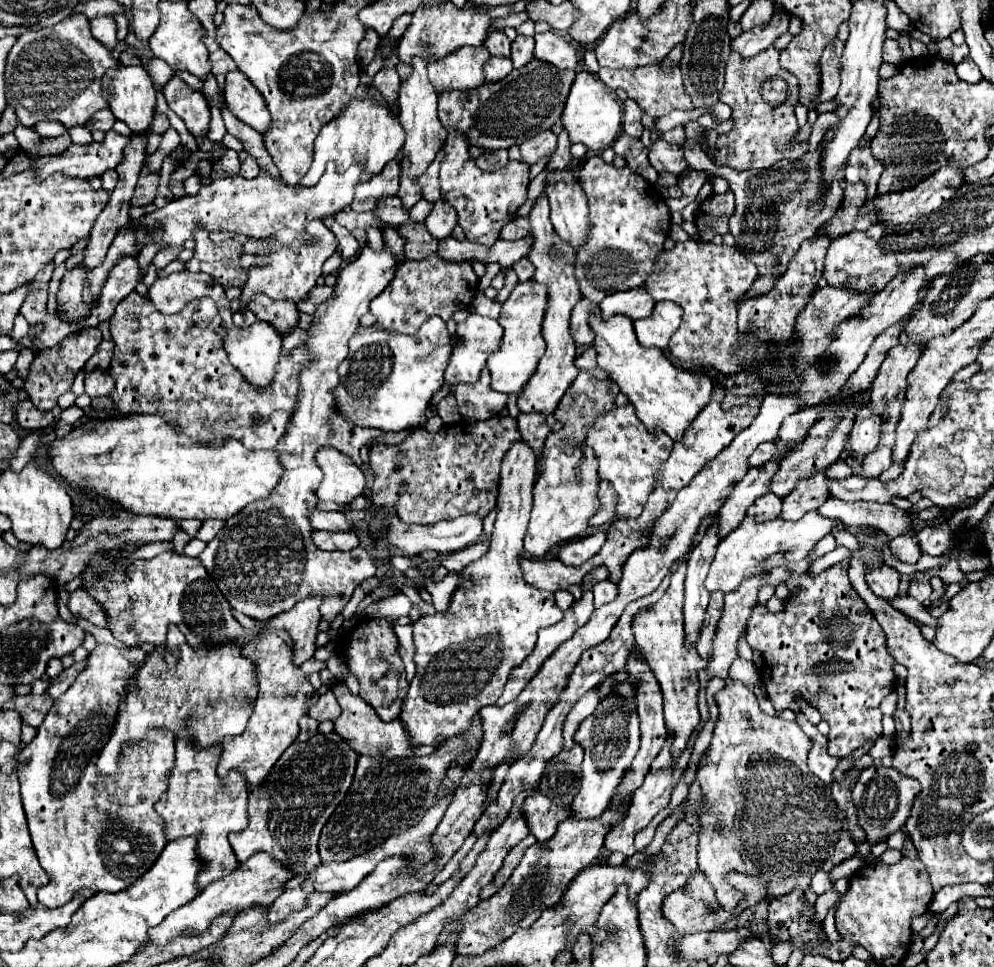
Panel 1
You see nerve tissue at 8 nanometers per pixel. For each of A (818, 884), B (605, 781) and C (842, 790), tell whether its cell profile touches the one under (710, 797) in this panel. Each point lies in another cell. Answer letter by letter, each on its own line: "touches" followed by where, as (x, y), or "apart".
A: touches (815, 873)
B: apart
C: touches (844, 814)

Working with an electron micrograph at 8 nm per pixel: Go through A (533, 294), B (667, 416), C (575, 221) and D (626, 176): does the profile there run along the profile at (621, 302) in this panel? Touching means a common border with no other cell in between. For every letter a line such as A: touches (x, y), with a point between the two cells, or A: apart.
A: apart
B: touches (613, 316)
C: apart
D: touches (621, 290)

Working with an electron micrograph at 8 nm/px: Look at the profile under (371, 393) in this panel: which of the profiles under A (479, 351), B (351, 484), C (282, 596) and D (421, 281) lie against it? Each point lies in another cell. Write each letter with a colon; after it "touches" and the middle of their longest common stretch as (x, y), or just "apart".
A: touches (448, 360)
B: apart
C: touches (338, 384)
D: touches (418, 328)

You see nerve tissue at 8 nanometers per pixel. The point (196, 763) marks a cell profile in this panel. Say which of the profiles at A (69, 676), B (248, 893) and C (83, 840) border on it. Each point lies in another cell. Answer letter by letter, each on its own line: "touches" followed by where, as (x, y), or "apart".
A: apart
B: touches (220, 878)
C: touches (165, 789)

